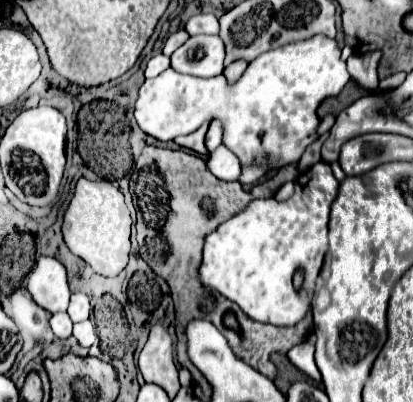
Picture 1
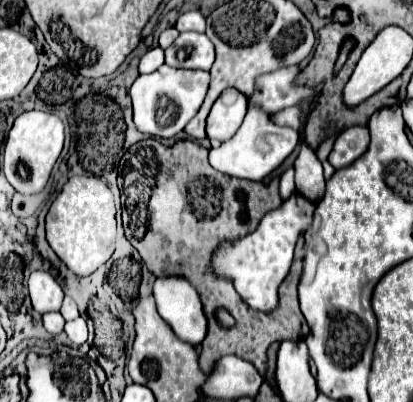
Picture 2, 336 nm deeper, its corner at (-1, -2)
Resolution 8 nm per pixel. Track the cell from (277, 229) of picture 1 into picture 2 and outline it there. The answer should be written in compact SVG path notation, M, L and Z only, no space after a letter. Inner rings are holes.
M293 193L289 199L281 203L279 209L265 213L253 233L239 239L223 241L215 249L209 261L209 269L213 269L215 277L231 281L235 291L251 309L261 313L275 311L279 305L279 285L289 273L297 239L309 229L313 213L315 203L303 197L301 193Z

